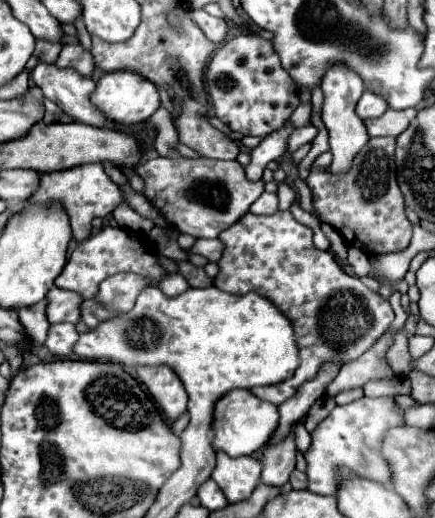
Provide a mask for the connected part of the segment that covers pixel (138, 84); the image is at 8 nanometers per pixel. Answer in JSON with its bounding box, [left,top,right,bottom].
[91,71,161,125]

